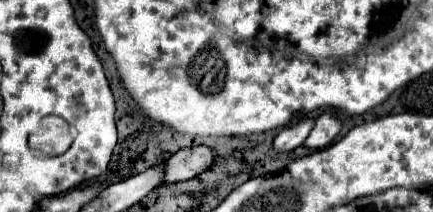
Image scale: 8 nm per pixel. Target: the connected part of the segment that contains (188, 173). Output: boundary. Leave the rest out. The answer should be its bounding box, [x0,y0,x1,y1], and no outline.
[165,146,215,182]

